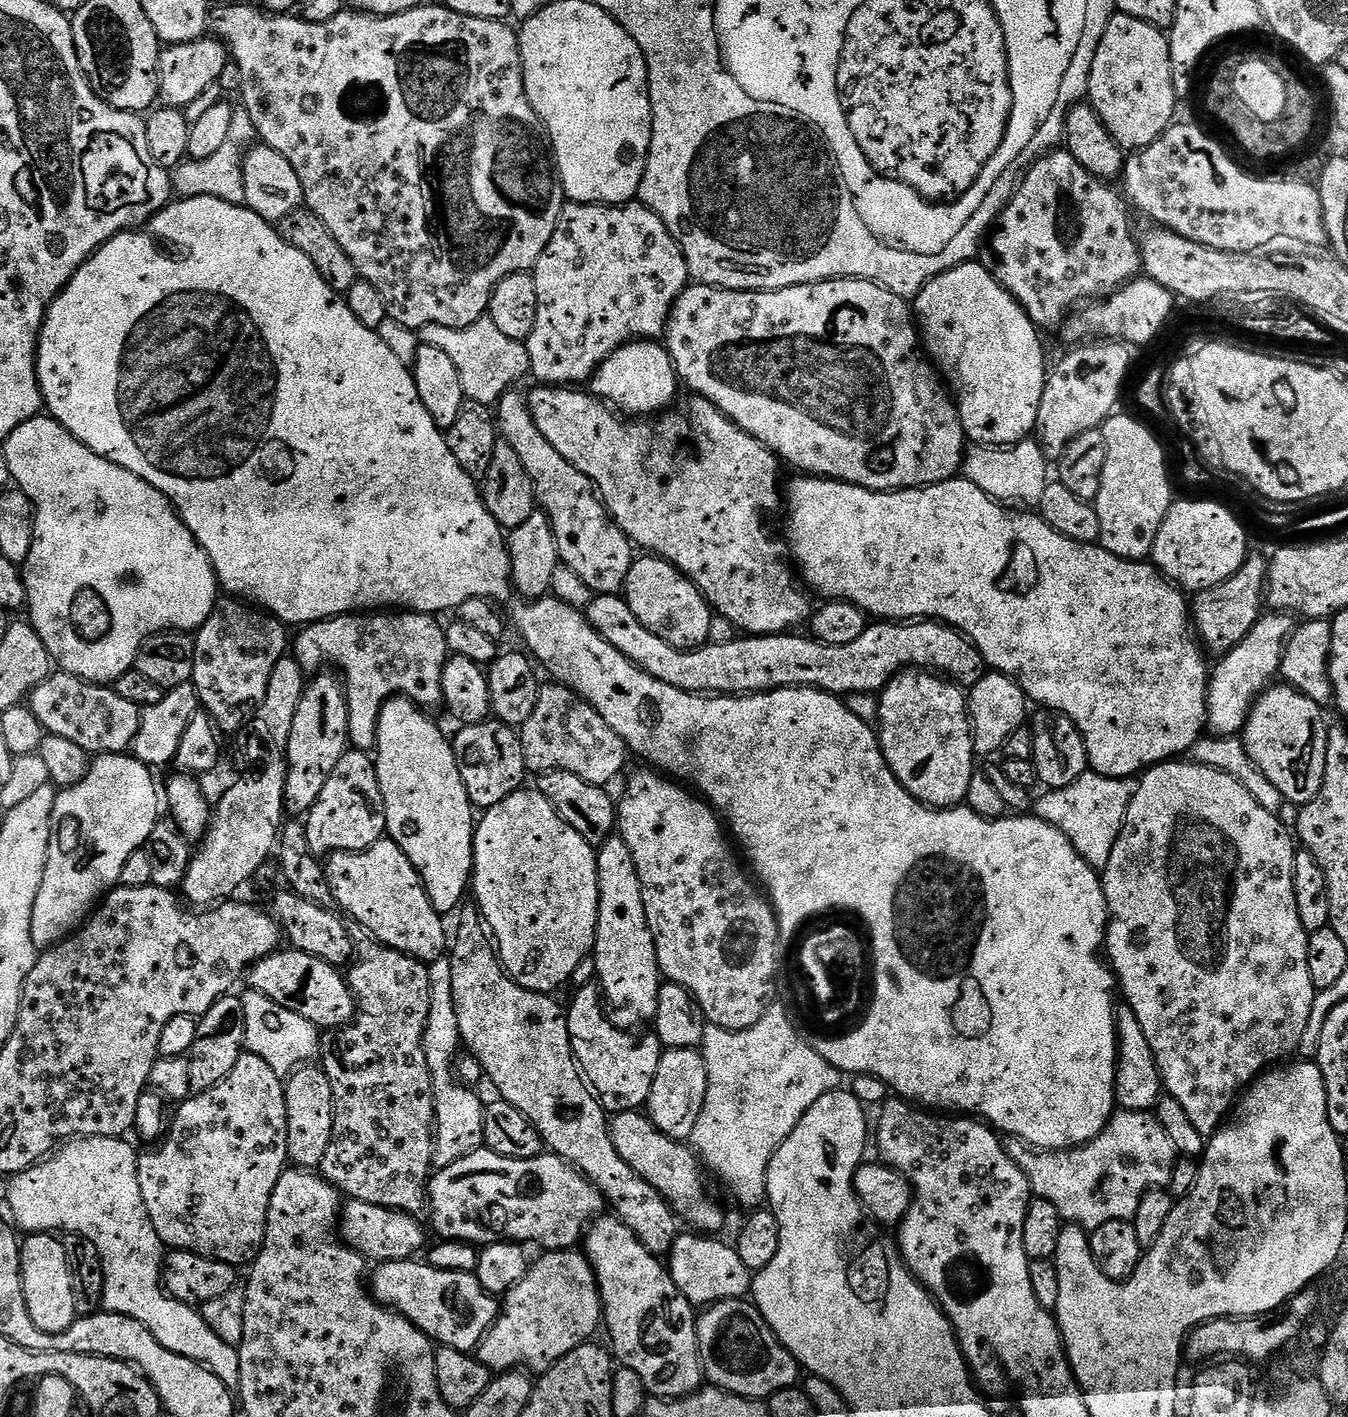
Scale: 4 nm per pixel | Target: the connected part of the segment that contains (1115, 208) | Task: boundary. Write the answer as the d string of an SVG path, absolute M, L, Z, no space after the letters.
M1052 150L1024 173L1012 199L996 217L982 256L993 276L1041 329L1056 324L1079 300L1104 296L1141 271L1140 246L1121 200L1068 200L1064 192L1084 192L1088 171L1067 150Z

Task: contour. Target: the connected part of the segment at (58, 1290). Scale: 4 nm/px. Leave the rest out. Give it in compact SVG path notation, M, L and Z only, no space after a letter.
M32 1234L19 1245L20 1281L24 1287L24 1305L38 1330L50 1335L66 1330L78 1317L74 1306L74 1290L70 1286L70 1270L66 1266L63 1243L52 1234Z

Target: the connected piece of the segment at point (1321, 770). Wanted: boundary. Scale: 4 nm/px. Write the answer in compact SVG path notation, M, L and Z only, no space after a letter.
M1283 682L1269 686L1254 701L1248 721L1244 723L1242 739L1246 754L1278 786L1289 805L1303 806L1320 793L1326 774L1329 721L1324 721L1325 709L1306 694Z

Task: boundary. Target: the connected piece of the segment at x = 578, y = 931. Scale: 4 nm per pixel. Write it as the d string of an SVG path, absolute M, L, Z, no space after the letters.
M521 790L510 794L506 798L502 798L502 802L487 809L481 816L484 817L481 820L479 817L472 838L470 892L471 895L476 895L474 903L484 918L487 931L494 937L500 963L504 965L504 971L508 973L508 977L514 982L518 982L518 986L531 992L555 993L555 988L562 987L564 983L567 985L571 981L574 970L578 970L578 962L582 962L582 958L589 956L596 947L596 923L600 913L600 887L598 886L598 866L596 865L597 849L588 844L586 838L582 838L582 834L578 834L578 830L574 830L574 826L567 824L556 813L556 808L541 792L535 790Z

